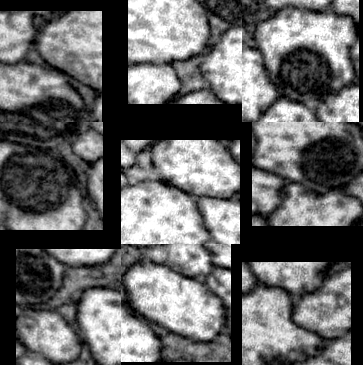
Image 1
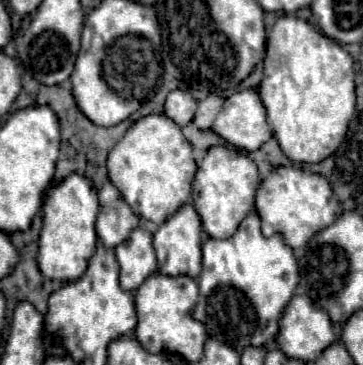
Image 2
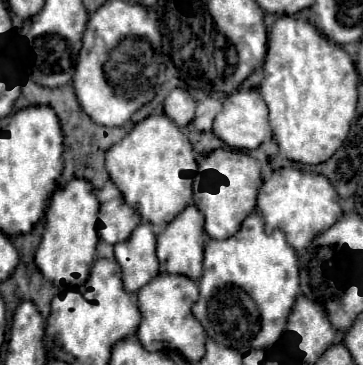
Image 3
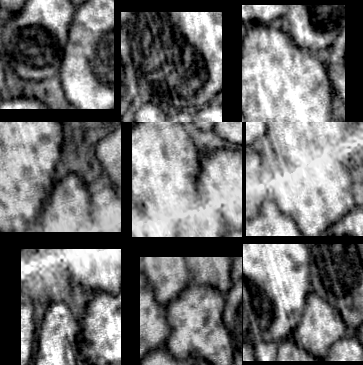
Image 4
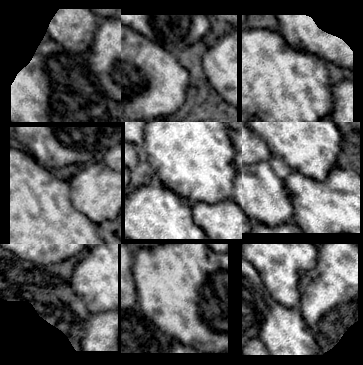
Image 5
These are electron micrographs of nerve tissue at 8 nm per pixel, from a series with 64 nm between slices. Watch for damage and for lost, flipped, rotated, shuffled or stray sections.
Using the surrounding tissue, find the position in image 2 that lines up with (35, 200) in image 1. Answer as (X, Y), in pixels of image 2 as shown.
(111, 72)

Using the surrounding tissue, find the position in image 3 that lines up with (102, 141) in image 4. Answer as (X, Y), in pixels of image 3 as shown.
(112, 149)

